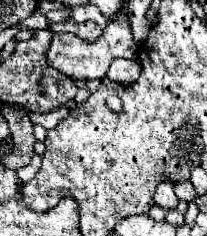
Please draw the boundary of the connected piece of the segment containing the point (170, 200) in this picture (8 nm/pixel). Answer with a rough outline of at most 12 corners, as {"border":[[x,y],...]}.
{"border":[[164,183],[154,191],[154,203],[162,209],[176,209],[174,187]]}

